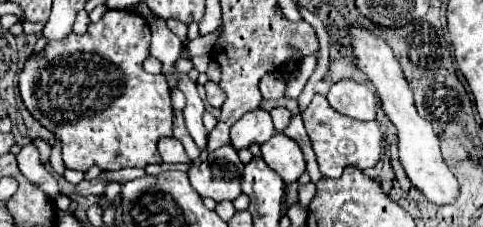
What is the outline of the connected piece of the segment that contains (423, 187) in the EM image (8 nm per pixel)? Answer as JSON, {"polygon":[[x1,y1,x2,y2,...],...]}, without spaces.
{"polygon":[[351,27,349,29,351,35,351,43,353,43,353,55,355,55,355,63,357,67,369,77,369,81,375,85,377,95,381,99,383,111,387,113,389,121,395,125,397,129,397,137,399,137,399,159,401,165,407,173,407,177,411,179,411,183,435,205,447,205,453,203,459,195,459,183,455,179,455,175,451,173,451,169,447,167,447,163,441,157,439,151,439,137,433,131,433,125,429,121,425,121,413,103,413,93,403,77,403,71,399,67,399,61,395,59,391,47,371,35,369,31,361,29,361,27]]}

